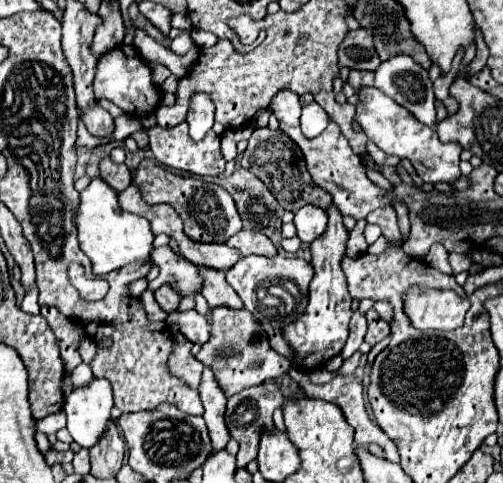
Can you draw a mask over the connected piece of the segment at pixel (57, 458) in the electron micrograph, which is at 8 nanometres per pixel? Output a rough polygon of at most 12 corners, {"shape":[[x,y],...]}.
{"shape":[[54,449],[44,453],[46,463],[64,465],[72,461],[72,451],[58,453]]}

